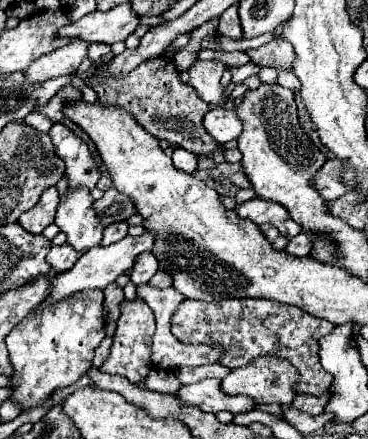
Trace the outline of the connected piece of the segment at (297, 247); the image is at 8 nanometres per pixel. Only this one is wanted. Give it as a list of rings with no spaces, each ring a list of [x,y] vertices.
[[[306,233],[296,235],[296,237],[288,243],[288,247],[286,247],[286,253],[294,255],[294,257],[310,255],[310,251],[312,251],[312,239],[310,239]]]

